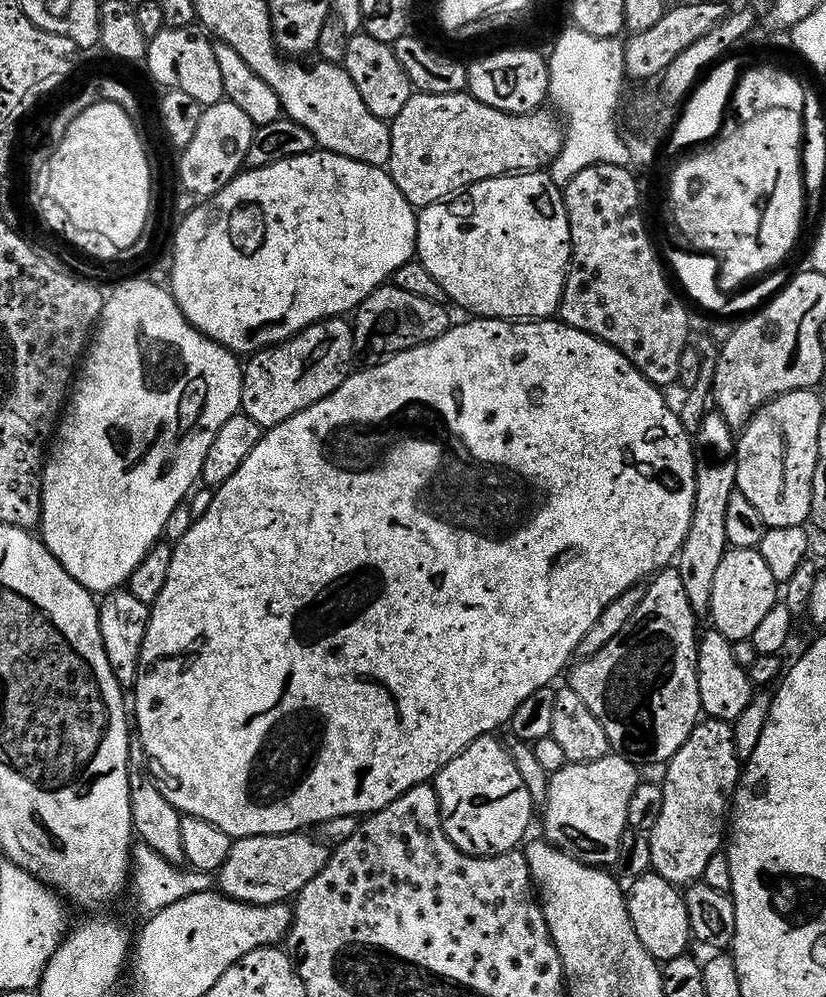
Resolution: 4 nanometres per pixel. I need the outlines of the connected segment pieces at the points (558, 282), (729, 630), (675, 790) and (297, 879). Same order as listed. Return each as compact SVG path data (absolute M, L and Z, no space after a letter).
M543 171L495 176L471 184L455 198L419 209L416 250L428 276L460 308L486 320L547 320L557 315L569 267L567 214L552 197L553 185Z
M732 548L720 558L713 580L710 609L711 627L721 632L729 642L751 641L763 618L778 603L778 582L770 574L764 559L756 548Z
M705 719L703 722L697 723L696 728L690 734L690 738L686 742L686 746L682 746L682 750L678 750L678 754L674 754L674 758L668 761L666 765L668 773L664 776L664 796L665 800L660 804L660 813L656 816L656 825L652 828L652 837L648 840L648 852L652 855L652 864L655 875L666 878L666 882L677 886L685 886L684 884L692 884L695 880L698 882L704 880L704 871L706 866L710 866L710 858L714 858L725 847L726 844L726 817L730 812L730 794L735 793L737 784L740 783L740 774L742 771L741 757L735 752L735 734L733 725L726 720Z
M311 835L251 836L236 840L218 873L219 891L240 904L282 904L291 901L328 864L329 849L324 849L319 839L311 840L308 836Z

